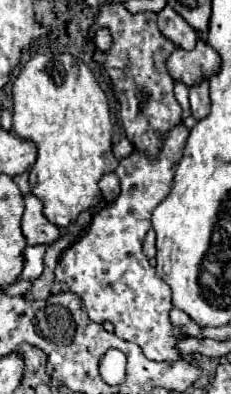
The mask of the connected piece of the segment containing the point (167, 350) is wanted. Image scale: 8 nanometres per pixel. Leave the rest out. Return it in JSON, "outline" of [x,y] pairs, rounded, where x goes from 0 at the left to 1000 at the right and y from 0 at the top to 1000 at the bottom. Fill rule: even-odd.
{"outline":[[[775,315],[714,340],[680,396],[576,381],[550,401],[515,406],[498,431],[524,457],[515,497],[403,548],[377,589],[273,640],[238,680],[238,711],[264,736],[333,746],[394,812],[429,822],[481,817],[515,858],[602,873],[619,898],[671,919],[766,919],[784,909],[766,868],[801,843],[740,822],[723,721],[645,670],[610,624],[628,594],[654,584],[654,533],[671,533],[740,482],[810,345],[818,330]]]}

